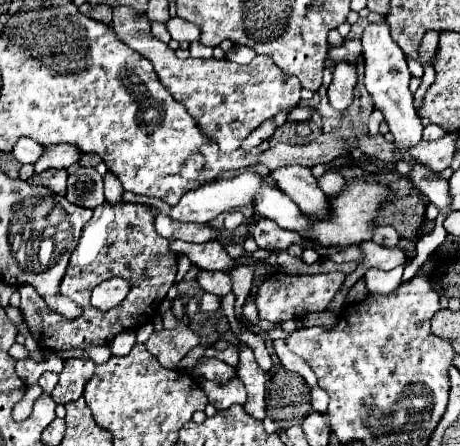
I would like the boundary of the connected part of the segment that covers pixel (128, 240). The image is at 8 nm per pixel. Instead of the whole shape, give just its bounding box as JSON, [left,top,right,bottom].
[18,203,176,351]

